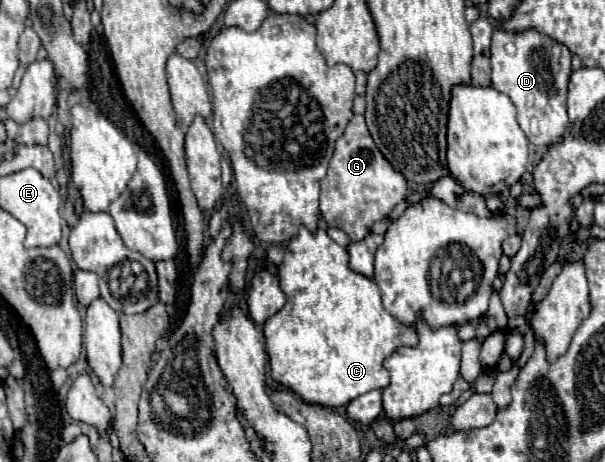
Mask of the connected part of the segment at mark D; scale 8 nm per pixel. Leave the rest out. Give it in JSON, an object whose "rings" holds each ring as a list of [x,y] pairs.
{"rings":[[[494,31],[492,37],[492,87],[510,97],[516,107],[516,121],[530,143],[548,147],[564,137],[568,127],[566,87],[570,79],[572,53],[566,45],[552,41],[536,31],[506,33]]]}

